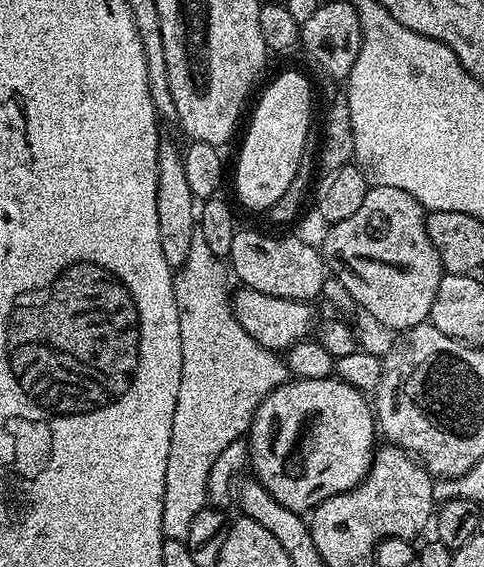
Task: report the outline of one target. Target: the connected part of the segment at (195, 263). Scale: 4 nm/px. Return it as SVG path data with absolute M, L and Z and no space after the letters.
M197 235L190 239L190 255L186 255L186 263L175 274L172 283L176 292L178 323L180 324L180 334L182 335L182 379L178 383L178 399L174 407L174 419L172 420L172 430L170 431L170 459L166 463L166 491L164 492L164 502L162 503L162 527L164 528L165 538L174 541L184 541L187 538L190 531L190 523L194 523L194 515L198 515L198 511L202 511L209 504L208 480L210 479L210 471L217 468L218 462L223 458L226 447L230 447L230 443L241 440L247 434L253 419L256 417L256 408L262 403L262 399L266 399L266 395L270 395L270 391L274 391L277 387L283 385L290 377L287 360L279 352L262 347L254 339L250 339L250 335L246 335L246 331L242 331L242 323L238 323L238 319L232 313L227 276L229 277L229 274L226 272L225 262L212 254L210 247L206 247L206 239L202 239Z

